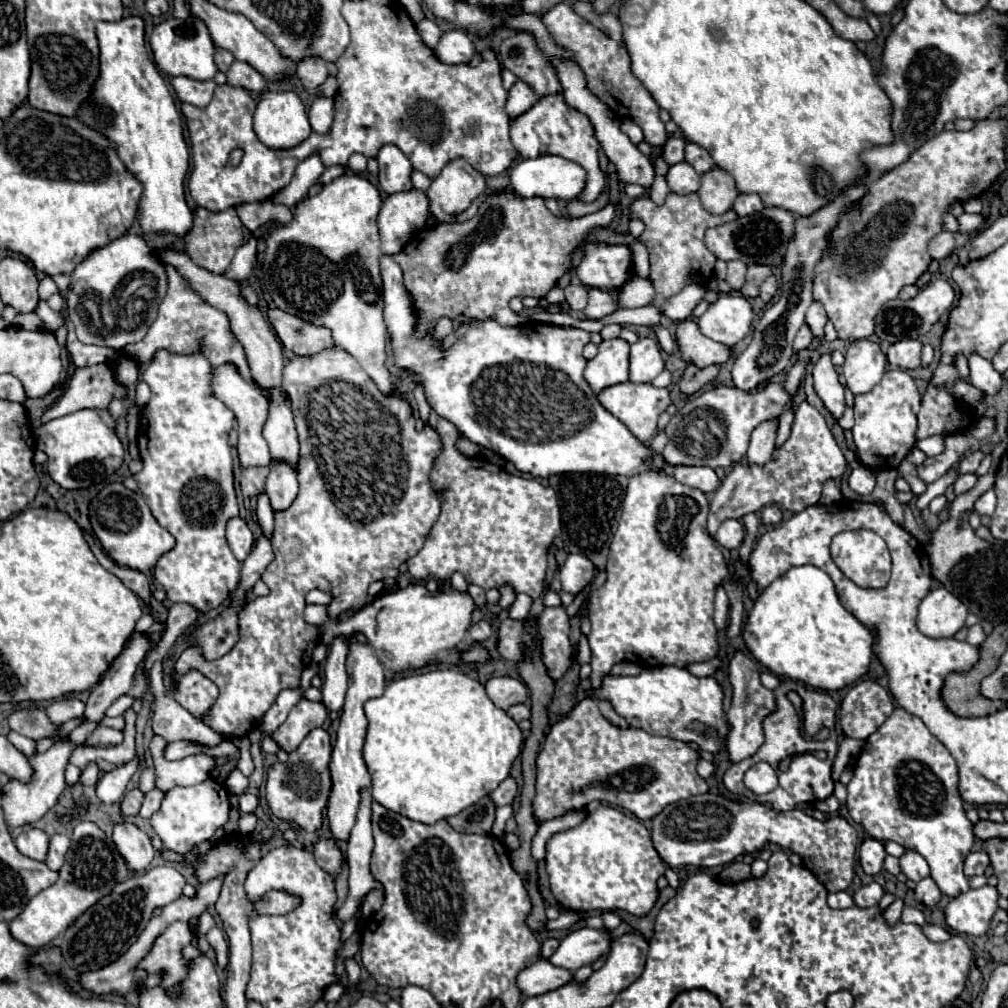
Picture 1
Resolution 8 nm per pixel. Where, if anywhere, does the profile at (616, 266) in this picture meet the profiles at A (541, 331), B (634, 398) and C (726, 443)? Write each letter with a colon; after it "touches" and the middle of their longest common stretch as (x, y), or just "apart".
A: apart
B: apart
C: apart

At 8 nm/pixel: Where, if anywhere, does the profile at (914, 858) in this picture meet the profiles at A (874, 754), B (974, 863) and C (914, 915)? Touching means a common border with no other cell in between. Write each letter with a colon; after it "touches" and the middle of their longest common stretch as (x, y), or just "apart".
A: touches (923, 857)
B: apart
C: apart

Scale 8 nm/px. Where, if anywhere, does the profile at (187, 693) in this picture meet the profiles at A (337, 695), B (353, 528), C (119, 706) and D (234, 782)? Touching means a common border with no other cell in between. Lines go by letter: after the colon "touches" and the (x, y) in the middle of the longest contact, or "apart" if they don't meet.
A: apart
B: touches (209, 679)
C: apart
D: apart

